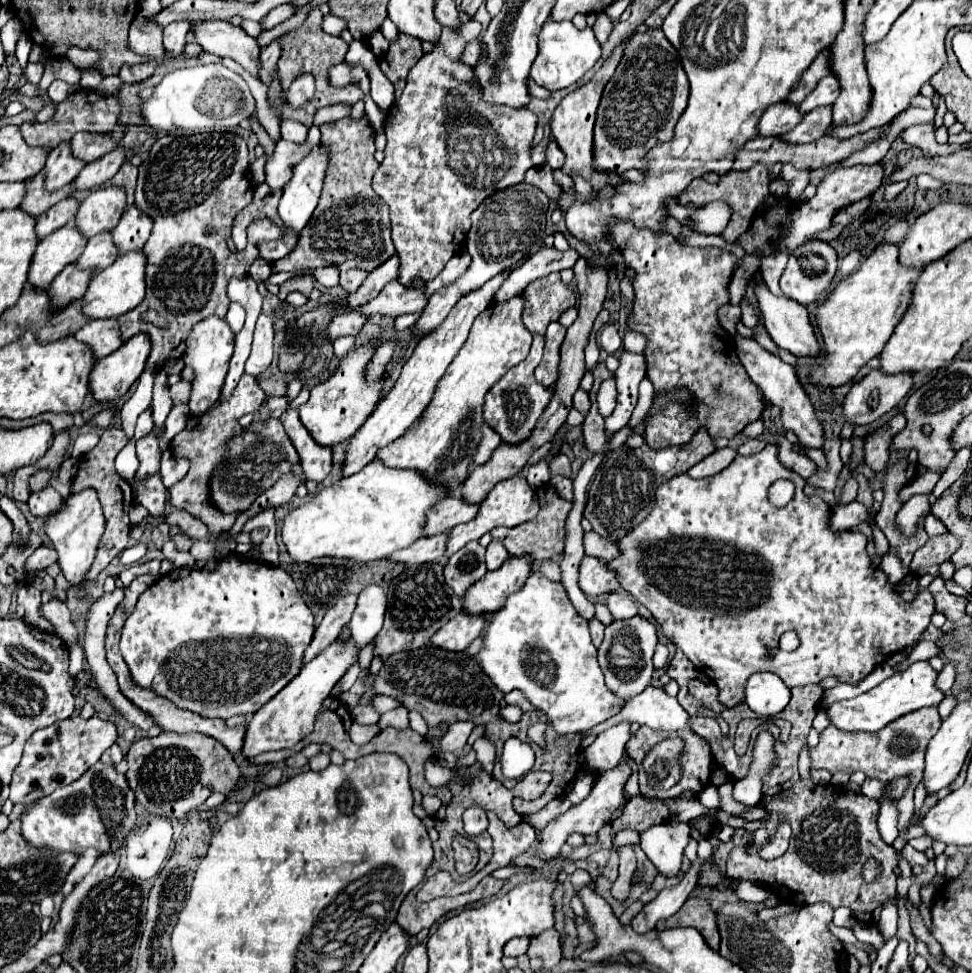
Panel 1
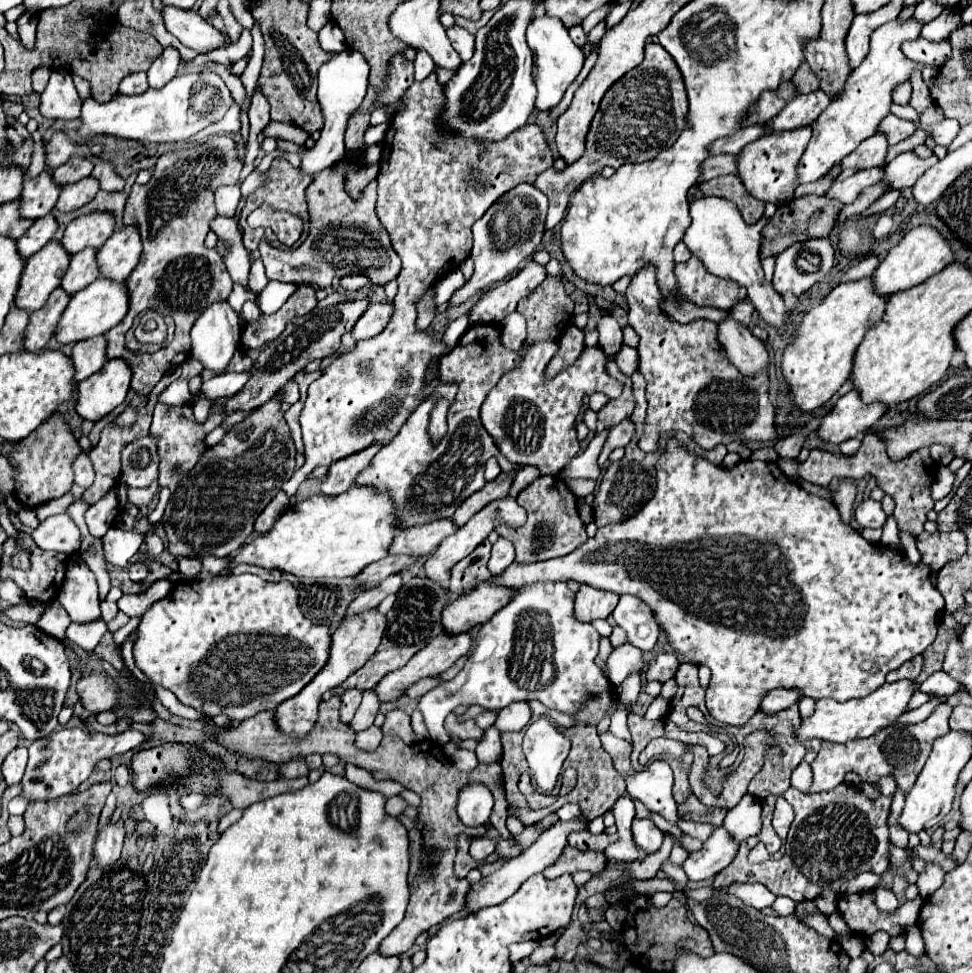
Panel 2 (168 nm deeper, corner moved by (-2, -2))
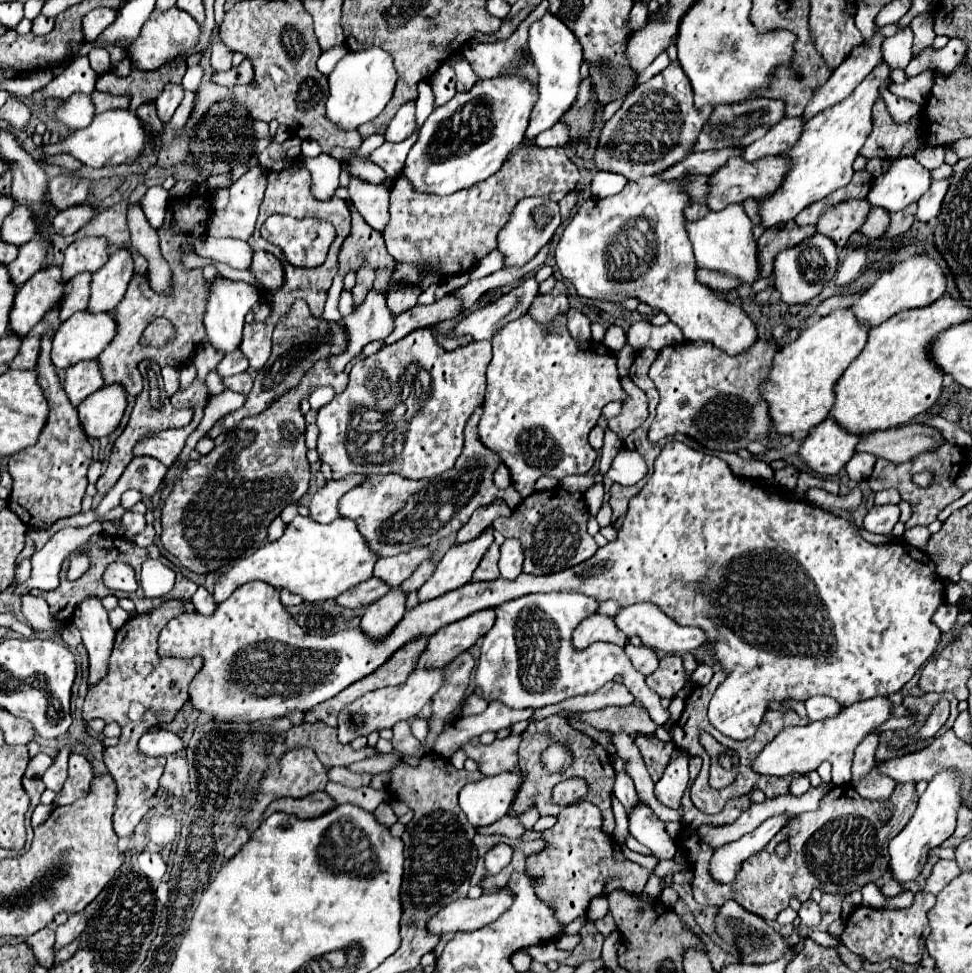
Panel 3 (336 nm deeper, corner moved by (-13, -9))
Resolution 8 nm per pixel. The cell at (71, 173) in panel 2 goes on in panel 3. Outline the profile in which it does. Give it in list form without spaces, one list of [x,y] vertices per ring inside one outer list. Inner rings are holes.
[[[59,175],[55,179],[49,179],[49,185],[47,185],[49,203],[57,211],[65,211],[69,207],[83,205],[89,195],[89,185],[91,181],[69,177],[69,175]]]

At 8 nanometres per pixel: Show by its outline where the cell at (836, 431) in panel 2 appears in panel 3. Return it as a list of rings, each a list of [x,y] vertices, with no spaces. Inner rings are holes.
[[[831,417],[813,427],[799,449],[799,459],[819,475],[837,475],[855,455],[859,435],[843,431]]]

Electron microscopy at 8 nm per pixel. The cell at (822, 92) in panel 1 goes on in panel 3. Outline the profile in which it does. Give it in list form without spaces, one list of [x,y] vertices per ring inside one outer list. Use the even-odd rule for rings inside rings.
[[[783,117],[777,125],[773,125],[767,131],[767,135],[763,139],[745,147],[741,159],[747,163],[753,163],[753,161],[767,157],[767,155],[779,155],[781,151],[785,151],[787,147],[791,147],[799,139],[803,125],[805,123],[801,117]]]

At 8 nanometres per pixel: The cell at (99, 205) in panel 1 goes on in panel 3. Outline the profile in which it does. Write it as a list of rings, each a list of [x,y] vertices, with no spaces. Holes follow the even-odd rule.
[[[83,237],[67,247],[61,277],[67,283],[83,271],[95,273],[107,263],[107,259],[107,241],[103,237]]]

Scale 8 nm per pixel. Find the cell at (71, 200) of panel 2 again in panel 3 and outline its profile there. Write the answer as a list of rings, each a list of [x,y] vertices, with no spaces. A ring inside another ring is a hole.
[[[77,205],[77,207],[69,207],[65,211],[59,211],[55,215],[55,219],[51,221],[55,233],[59,235],[73,235],[77,233],[85,223],[89,223],[89,219],[93,217],[95,209],[91,205]]]

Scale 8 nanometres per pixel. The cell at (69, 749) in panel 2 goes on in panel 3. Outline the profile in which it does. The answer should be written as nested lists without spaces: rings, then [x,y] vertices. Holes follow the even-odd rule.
[[[167,729],[155,731],[155,733],[145,733],[139,741],[141,753],[149,757],[161,757],[161,755],[173,755],[183,749],[183,739]]]

